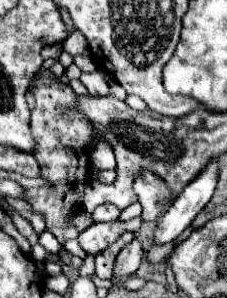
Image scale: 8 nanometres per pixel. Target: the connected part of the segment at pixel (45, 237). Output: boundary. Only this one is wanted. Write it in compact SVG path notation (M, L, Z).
M45 230L45 232L39 236L39 244L41 244L47 252L52 254L63 252L63 246L57 242L57 238L55 238L49 230Z

